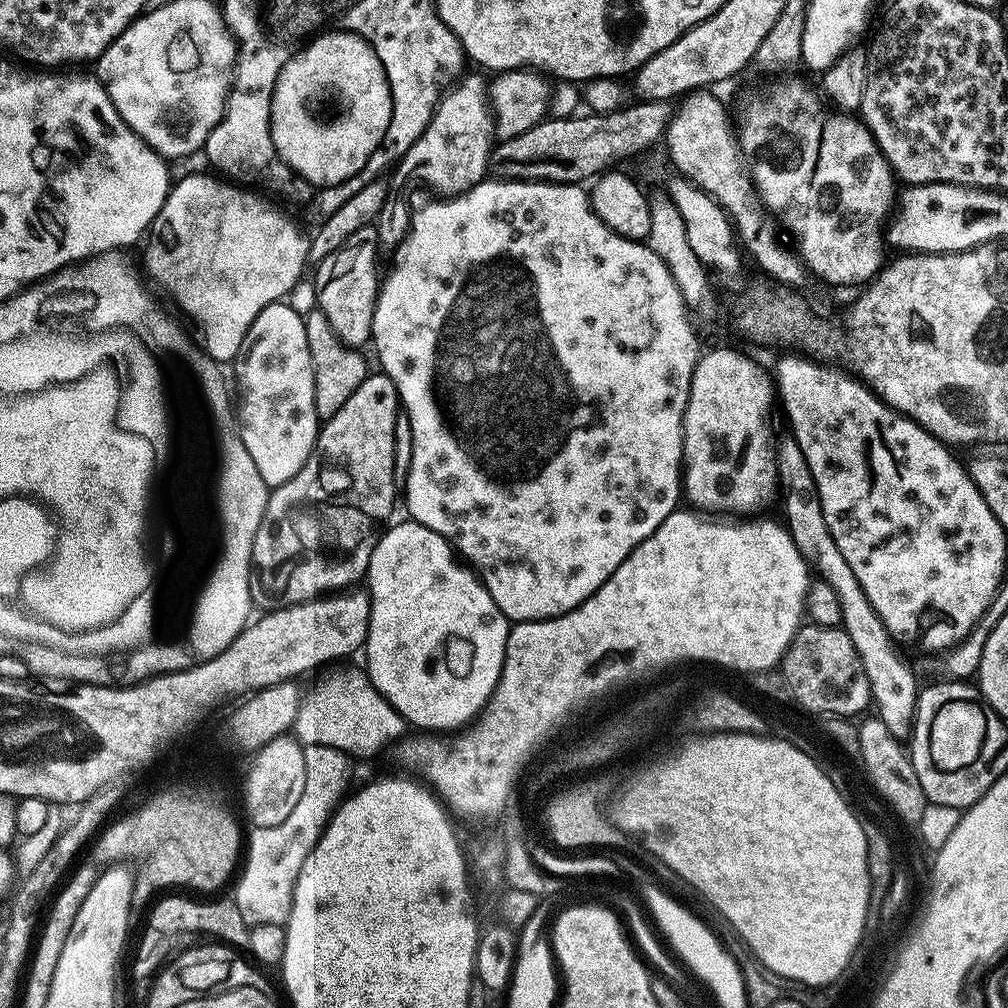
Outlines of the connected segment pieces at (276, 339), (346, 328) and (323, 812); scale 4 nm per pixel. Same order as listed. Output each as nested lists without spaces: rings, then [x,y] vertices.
[[[277,302],[266,306],[258,314],[258,318],[254,318],[254,322],[248,331],[249,339],[246,347],[241,351],[240,355],[234,361],[236,367],[236,388],[240,391],[240,405],[234,409],[234,424],[238,429],[243,446],[243,455],[249,456],[251,467],[258,470],[258,474],[262,474],[262,482],[269,489],[282,486],[286,482],[290,482],[290,478],[294,478],[294,474],[298,474],[298,470],[302,470],[302,466],[306,466],[306,462],[310,458],[310,454],[316,445],[316,435],[320,433],[320,425],[322,423],[319,416],[316,415],[316,407],[314,406],[314,366],[310,358],[310,346],[306,342],[306,326],[304,325],[304,317],[298,315],[292,309],[291,303]]]
[[[363,224],[358,230],[354,230],[351,242],[338,250],[334,250],[321,264],[315,265],[314,268],[314,271],[316,271],[314,287],[318,311],[326,314],[326,322],[330,322],[334,334],[344,344],[364,346],[360,344],[367,345],[372,339],[372,319],[374,318],[374,306],[376,305],[376,293],[378,291],[378,276],[376,280],[377,240],[378,233],[375,227],[372,224]]]
[[[305,744],[303,750],[304,785],[294,810],[290,810],[290,815],[283,822],[278,822],[278,826],[253,827],[252,833],[249,836],[247,833],[246,836],[246,855],[242,860],[240,881],[239,876],[235,881],[234,899],[242,918],[249,926],[287,925],[298,870],[302,868],[308,851],[316,845],[317,836],[328,824],[328,817],[349,791],[348,775],[352,772],[353,757],[330,746]]]

